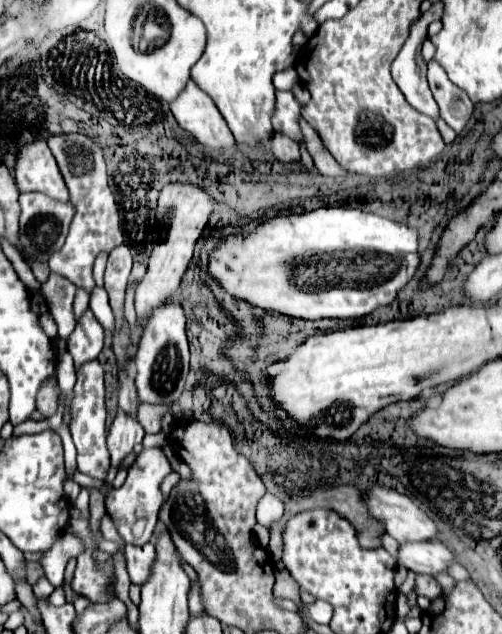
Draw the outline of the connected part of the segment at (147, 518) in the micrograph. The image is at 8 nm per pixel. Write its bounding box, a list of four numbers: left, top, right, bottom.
[75,449,171,545]

